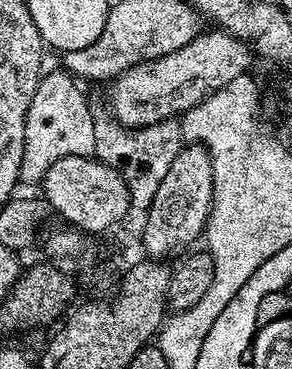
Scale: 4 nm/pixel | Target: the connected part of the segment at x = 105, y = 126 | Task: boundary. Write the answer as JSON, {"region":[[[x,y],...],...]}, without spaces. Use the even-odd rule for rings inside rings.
{"region":[[[110,115],[95,116],[93,126],[94,159],[119,172],[120,178],[129,190],[129,202],[139,214],[146,213],[156,197],[160,183],[168,173],[181,147],[181,128],[174,119],[162,120],[160,124],[144,128],[124,128]]]}

